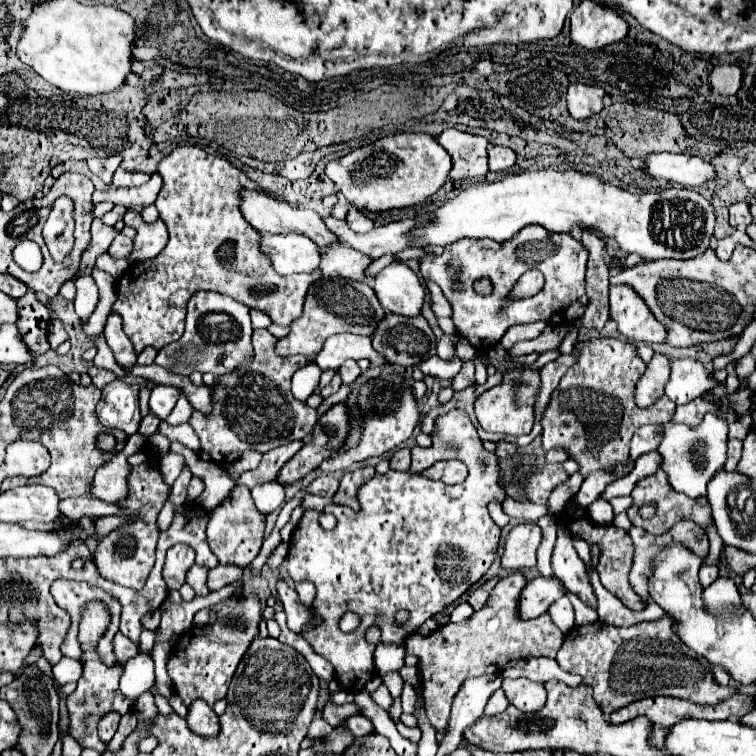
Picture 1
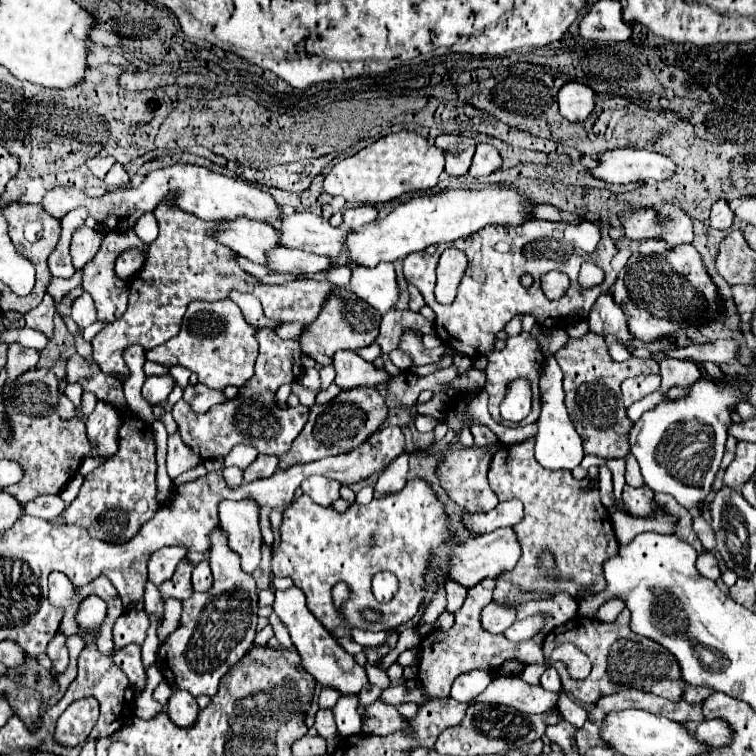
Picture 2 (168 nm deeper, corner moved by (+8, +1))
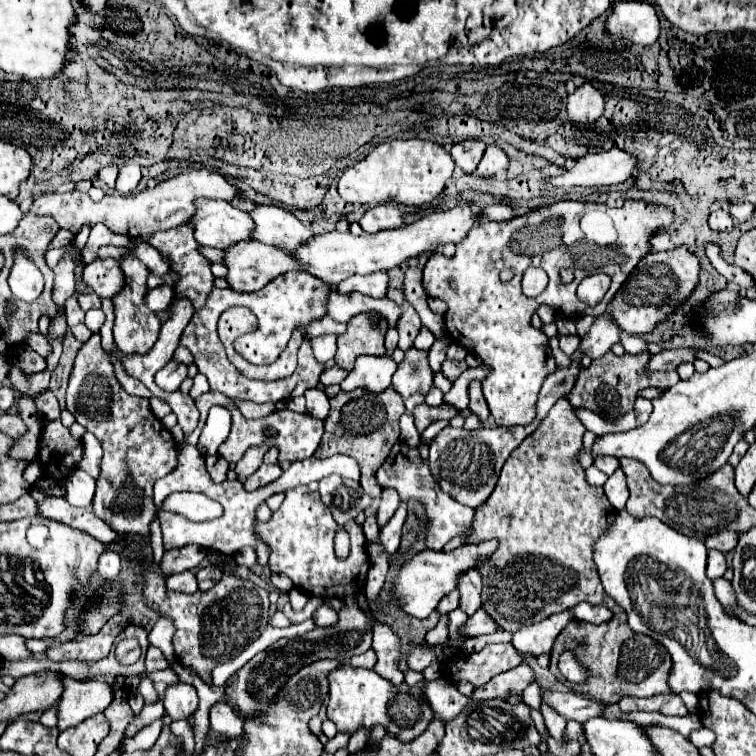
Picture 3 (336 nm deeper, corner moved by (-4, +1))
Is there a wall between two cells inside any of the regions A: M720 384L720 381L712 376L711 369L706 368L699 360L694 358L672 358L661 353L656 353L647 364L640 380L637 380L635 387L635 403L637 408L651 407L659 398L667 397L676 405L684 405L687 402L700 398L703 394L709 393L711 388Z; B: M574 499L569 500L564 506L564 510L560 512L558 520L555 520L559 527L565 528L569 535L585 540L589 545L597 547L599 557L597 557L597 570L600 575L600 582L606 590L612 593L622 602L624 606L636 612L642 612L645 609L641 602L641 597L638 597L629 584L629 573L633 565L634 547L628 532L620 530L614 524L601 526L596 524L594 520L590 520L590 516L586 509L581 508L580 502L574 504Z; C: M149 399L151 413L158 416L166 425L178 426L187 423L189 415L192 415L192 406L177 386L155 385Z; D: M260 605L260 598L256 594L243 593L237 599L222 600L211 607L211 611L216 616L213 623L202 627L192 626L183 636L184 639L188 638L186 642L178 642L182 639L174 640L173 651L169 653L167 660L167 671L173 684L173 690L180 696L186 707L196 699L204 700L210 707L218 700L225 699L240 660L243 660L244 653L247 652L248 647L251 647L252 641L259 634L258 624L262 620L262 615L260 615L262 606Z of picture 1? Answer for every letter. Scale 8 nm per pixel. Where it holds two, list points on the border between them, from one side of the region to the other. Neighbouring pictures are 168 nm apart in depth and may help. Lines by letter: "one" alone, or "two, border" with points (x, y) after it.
A: two, border (670, 359), (667, 382), (663, 388), (665, 396)
B: one
C: two, border (181, 393), (173, 407), (165, 420)
D: one

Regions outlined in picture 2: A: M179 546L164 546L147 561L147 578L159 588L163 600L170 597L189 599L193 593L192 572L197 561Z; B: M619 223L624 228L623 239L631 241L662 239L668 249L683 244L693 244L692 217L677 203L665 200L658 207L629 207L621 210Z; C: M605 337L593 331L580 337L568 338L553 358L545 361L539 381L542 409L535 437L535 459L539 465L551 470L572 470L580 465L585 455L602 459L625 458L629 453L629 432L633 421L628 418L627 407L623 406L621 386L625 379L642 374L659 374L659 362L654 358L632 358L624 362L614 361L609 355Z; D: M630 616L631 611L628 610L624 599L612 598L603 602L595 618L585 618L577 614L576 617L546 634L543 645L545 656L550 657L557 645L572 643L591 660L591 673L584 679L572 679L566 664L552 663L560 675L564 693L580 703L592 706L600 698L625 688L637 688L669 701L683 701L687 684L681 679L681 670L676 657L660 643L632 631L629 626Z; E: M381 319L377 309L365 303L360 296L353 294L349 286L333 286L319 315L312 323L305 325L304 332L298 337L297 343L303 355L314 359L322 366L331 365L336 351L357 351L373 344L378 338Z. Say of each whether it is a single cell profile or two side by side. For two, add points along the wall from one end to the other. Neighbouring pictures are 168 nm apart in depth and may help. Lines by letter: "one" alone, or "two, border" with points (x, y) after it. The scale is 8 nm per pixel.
A: two, border (189, 555), (184, 556), (177, 563), (171, 577), (165, 580), (159, 588)
B: one
C: two, border (553, 357), (562, 373), (564, 405), (573, 430), (581, 439), (585, 454)
D: two, border (627, 608), (612, 621), (595, 618)
E: one

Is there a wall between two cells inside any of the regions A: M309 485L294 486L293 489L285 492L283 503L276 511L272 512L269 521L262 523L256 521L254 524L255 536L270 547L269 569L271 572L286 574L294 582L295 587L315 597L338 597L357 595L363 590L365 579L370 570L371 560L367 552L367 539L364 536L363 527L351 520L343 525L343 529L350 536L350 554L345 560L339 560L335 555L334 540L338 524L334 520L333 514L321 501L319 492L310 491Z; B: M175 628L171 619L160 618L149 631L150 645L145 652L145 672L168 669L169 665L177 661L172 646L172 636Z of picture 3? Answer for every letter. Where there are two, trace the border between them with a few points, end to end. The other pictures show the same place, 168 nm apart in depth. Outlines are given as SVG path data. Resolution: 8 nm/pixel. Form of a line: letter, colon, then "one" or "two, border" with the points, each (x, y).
A: one
B: two, border (150, 644), (157, 646), (170, 664)

